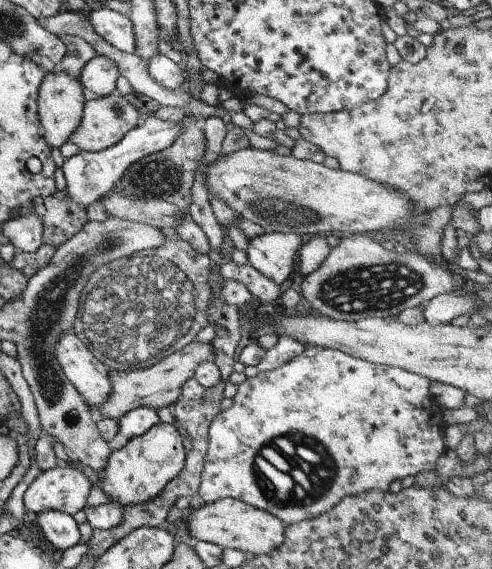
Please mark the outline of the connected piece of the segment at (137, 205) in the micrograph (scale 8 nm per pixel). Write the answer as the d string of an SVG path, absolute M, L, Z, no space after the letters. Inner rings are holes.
M113 192L107 198L101 200L107 216L139 222L157 228L177 228L177 224L183 218L183 212L168 202L163 200L139 200L133 196L121 196L118 192Z

